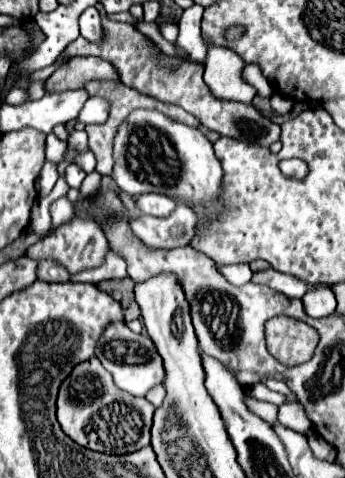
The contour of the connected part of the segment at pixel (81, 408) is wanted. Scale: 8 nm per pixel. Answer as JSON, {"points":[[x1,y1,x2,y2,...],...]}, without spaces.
{"points":[[98,358,76,364,70,376,62,382,56,400,56,418,64,434,76,444,104,454,128,454,150,446,152,414,154,406,146,398,136,400,120,390]]}

